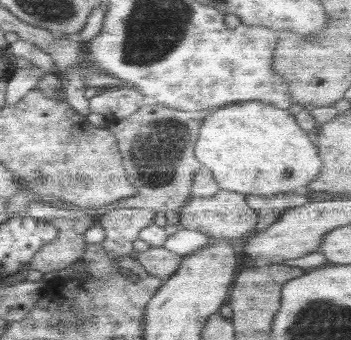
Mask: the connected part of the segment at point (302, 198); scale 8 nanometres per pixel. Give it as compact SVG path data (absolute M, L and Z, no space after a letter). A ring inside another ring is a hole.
M283 193L272 196L245 195L246 202L257 214L255 231L266 230L272 223L275 223L285 210L293 209L309 203L305 193Z

